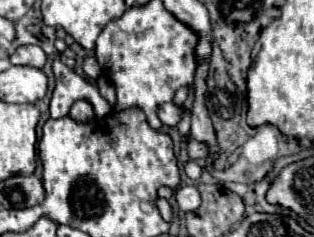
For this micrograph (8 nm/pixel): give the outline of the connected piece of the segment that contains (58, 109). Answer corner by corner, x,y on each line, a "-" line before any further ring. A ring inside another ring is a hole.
59,58
53,60
53,72
57,78
57,86
51,98
51,118
63,118
69,114
69,108
75,100
93,102
93,110
97,118
105,118
111,114
111,106
103,100
95,86
91,86
85,78
77,76
71,68
67,68

